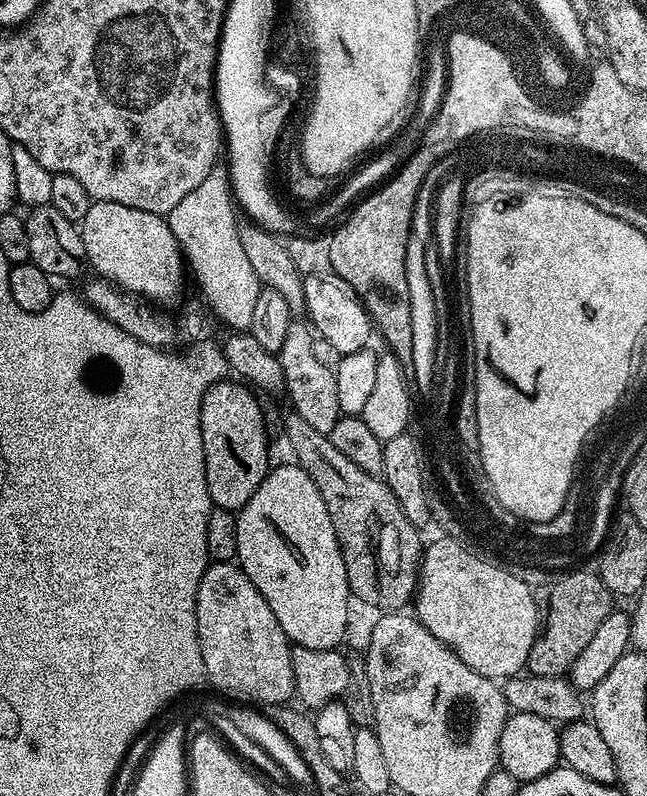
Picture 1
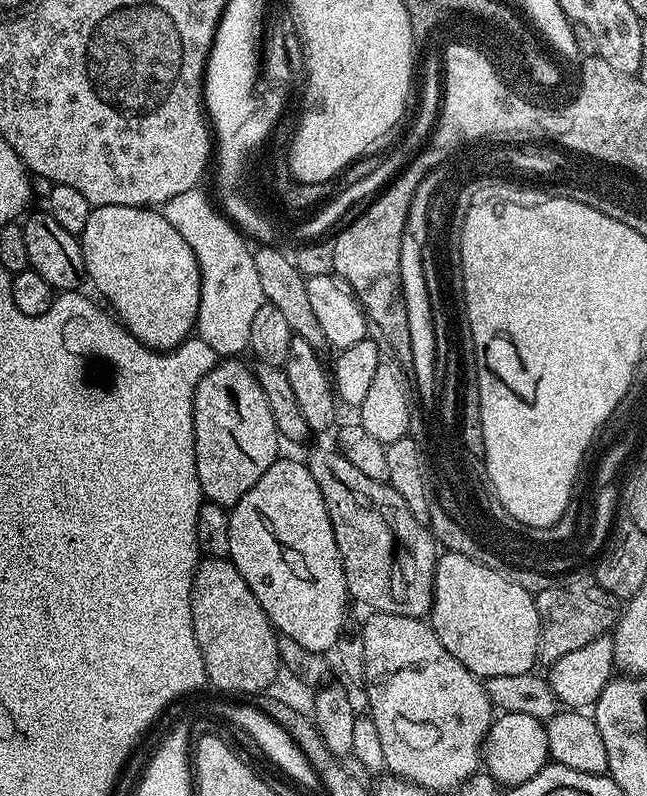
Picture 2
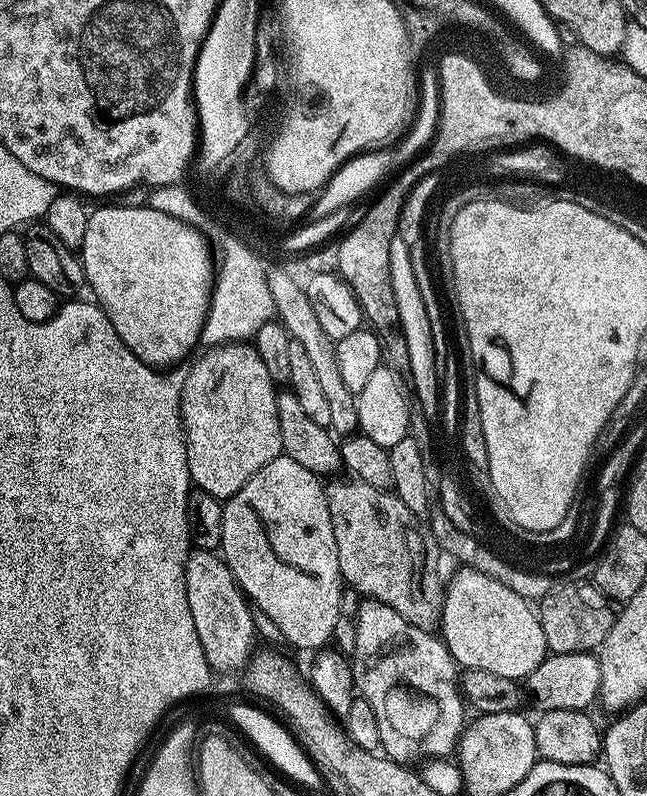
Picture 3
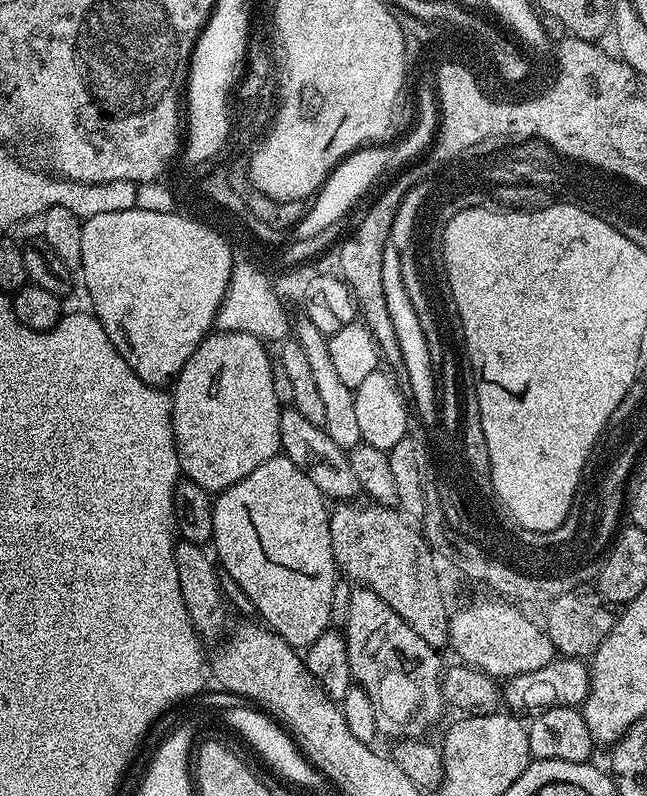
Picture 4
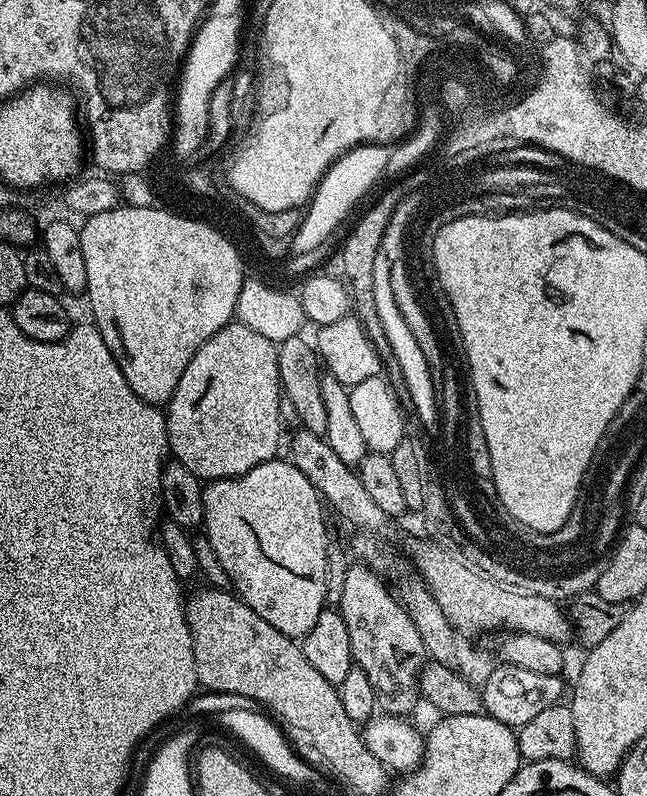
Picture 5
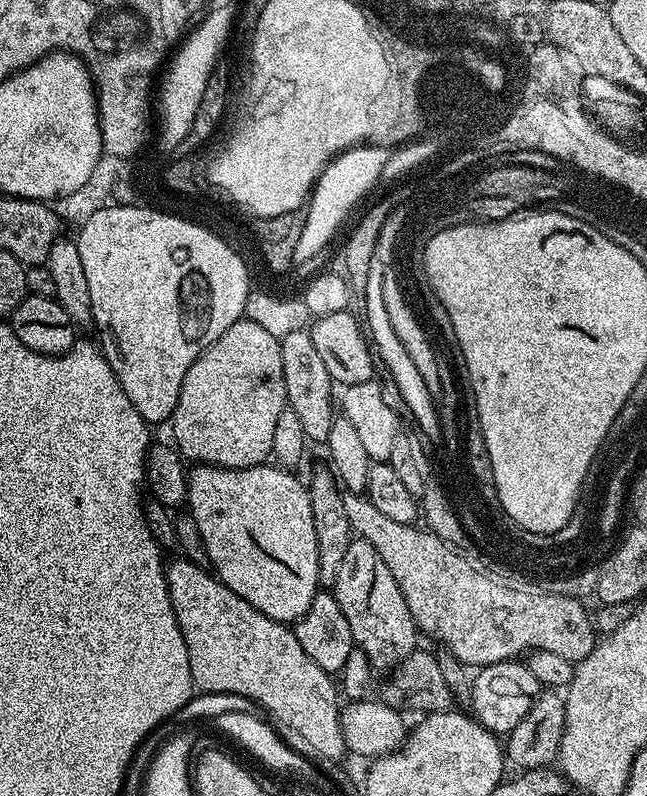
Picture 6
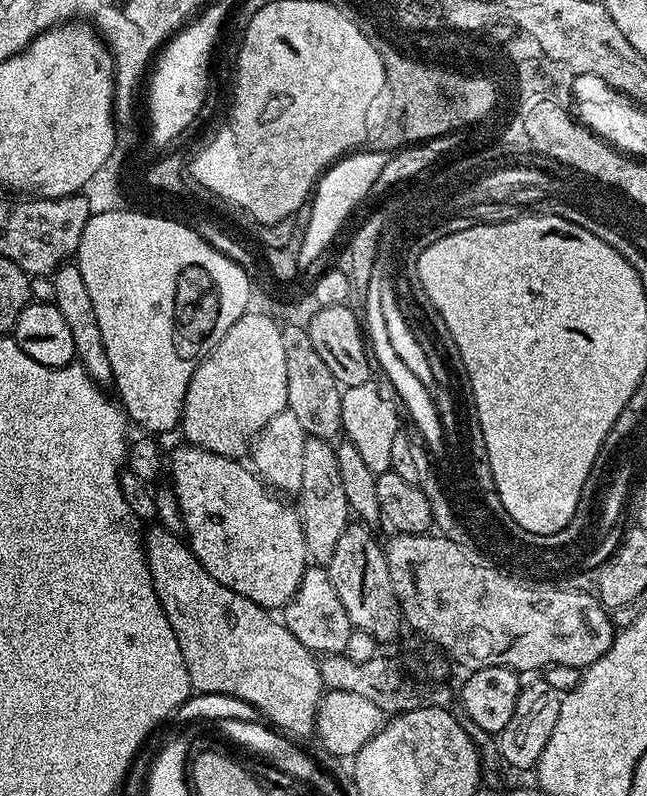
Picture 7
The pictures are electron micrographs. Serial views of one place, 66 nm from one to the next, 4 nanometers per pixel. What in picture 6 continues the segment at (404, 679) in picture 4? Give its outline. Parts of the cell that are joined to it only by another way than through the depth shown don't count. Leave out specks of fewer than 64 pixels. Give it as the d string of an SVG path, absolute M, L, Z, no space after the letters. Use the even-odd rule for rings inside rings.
M354 538L348 543L346 554L342 557L342 566L338 566L338 574L331 591L336 597L338 606L342 606L342 614L346 614L346 622L350 622L353 645L363 650L377 673L384 674L396 668L418 648L416 642L418 629L410 614L410 606L406 606L406 598L402 598L402 590L398 582L394 582L394 574L390 574L390 566L382 562L382 554L374 550L369 540Z

